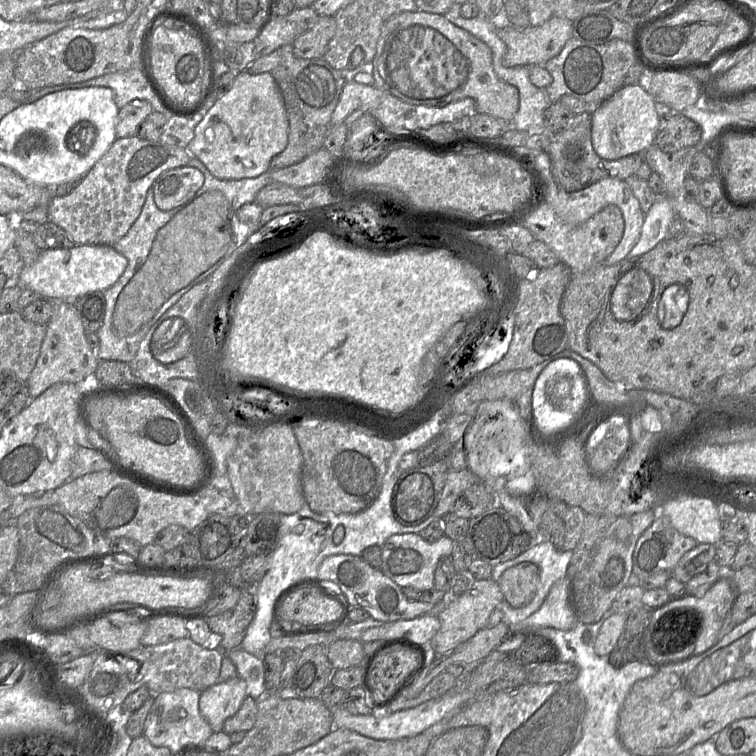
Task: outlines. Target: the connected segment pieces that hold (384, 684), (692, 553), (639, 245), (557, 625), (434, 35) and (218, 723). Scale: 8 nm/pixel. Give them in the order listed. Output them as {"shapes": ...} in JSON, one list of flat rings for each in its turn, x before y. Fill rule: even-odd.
{"shapes":[[[401,645,381,651,368,674,369,685,376,700,388,697,406,677,423,662,423,655]],[[697,544,681,557,677,565,672,569,671,576,684,584,687,583,692,577,704,571,715,558,716,546]],[[658,196,644,216,640,237,626,258,638,257,668,238,668,229,675,219,668,196]],[[566,576,552,586,541,607,515,627,570,630,576,622,576,613,570,600,570,581]],[[417,10,390,17,381,30,377,51,372,60,372,74,377,89,411,104,445,106,463,98,472,98,476,103,476,113,492,115,510,122,518,110,518,89,496,75,490,47,450,22,444,15]],[[237,676,200,692,199,711,213,733,220,732,224,722,237,713,245,698,246,682]]]}

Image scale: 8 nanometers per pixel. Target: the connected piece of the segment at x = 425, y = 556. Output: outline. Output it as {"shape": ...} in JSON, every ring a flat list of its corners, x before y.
{"shape":[[418,533,394,534,381,547,380,570,400,587,412,587,423,592,434,587,434,573,439,560,451,556,453,550,454,541,446,535,428,542]]}

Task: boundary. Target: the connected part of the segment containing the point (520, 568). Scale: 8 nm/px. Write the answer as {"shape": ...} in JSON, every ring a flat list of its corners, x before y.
{"shape":[[523,561,506,569,498,580,504,600,512,607,529,604,539,587,540,569,530,561]]}

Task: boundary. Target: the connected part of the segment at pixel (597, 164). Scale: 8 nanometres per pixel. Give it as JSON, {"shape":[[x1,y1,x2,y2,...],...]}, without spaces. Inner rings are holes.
{"shape":[[591,113,574,116,572,121,556,133,550,133,551,143,548,154,552,164,552,175,567,192,575,192,588,187,599,179,610,177,625,180,635,174,643,163,643,155,628,155,617,160,601,158,591,141]]}

